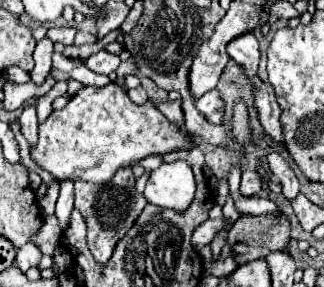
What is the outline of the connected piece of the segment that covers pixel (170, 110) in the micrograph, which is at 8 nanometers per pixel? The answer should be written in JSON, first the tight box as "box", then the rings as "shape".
{"box":[158,100,184,128],"shape":[[[166,100],[166,102],[158,104],[158,110],[160,110],[170,122],[176,122],[176,124],[182,128],[182,124],[184,124],[184,112],[182,112],[180,102],[170,102],[170,100]]]}

